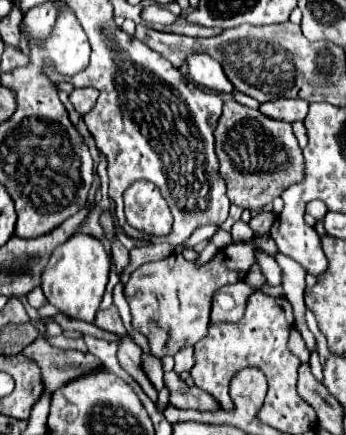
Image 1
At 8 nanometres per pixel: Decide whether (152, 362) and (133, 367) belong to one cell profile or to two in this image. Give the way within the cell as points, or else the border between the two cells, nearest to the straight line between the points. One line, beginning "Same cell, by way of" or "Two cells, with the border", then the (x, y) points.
Two cells, with the border (144, 354), (142, 356), (143, 369), (145, 370), (147, 377), (151, 380), (151, 383), (153, 383), (155, 389), (157, 389), (158, 392)

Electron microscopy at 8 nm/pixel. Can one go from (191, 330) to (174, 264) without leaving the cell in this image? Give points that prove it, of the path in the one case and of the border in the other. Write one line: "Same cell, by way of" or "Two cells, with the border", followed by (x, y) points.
Same cell, by way of (190, 329), (184, 305)

